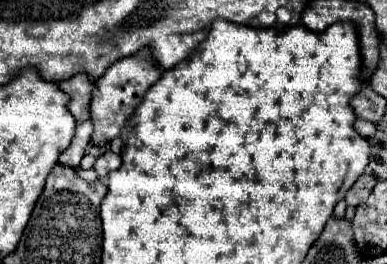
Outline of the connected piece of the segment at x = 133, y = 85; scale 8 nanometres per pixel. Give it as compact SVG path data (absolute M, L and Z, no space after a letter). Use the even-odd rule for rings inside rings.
M126 57L126 61L116 61L106 69L106 73L96 81L90 101L90 119L94 123L94 133L90 143L96 147L102 147L116 139L128 121L128 117L134 113L134 109L140 105L146 91L160 79L160 73L154 73L150 69L150 61L142 61L142 57Z

